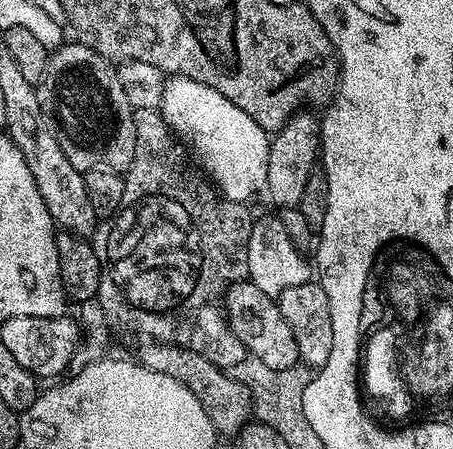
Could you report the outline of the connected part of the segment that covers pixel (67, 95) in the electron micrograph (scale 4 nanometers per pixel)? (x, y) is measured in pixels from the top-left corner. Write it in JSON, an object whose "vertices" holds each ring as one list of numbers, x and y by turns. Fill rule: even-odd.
{"vertices":[[66,42,50,52,48,70,36,86,38,101,54,126,60,150,80,173,96,166,122,172,136,154,134,109,116,78,117,67,96,50,81,42]]}

